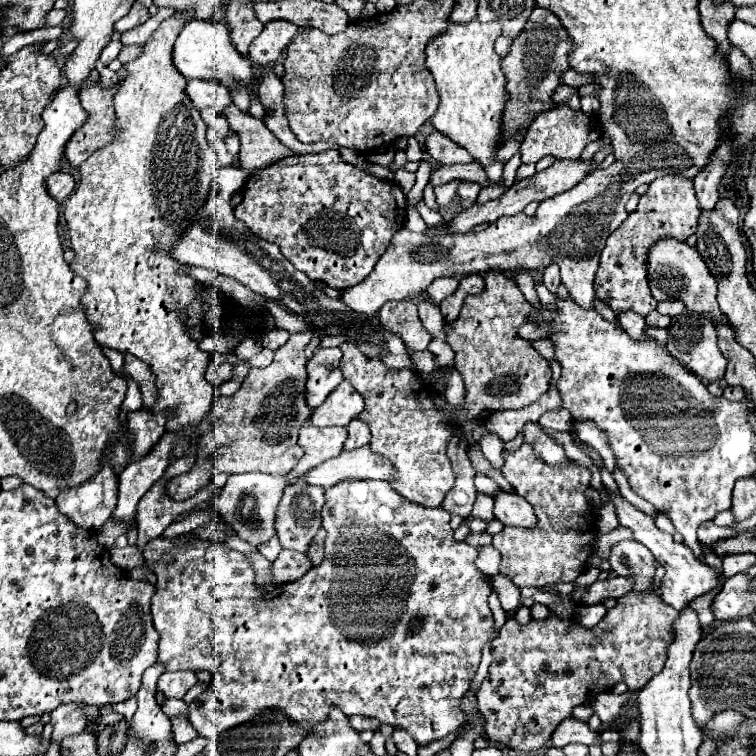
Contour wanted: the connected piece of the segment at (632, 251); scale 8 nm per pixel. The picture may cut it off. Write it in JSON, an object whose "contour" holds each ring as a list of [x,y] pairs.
{"contour":[[[672,174],[652,182],[646,194],[642,194],[638,208],[620,224],[620,228],[616,228],[616,232],[612,232],[612,236],[608,236],[594,280],[596,298],[608,304],[614,314],[624,314],[632,310],[640,316],[648,316],[658,304],[652,298],[648,286],[648,248],[656,244],[654,240],[662,240],[664,236],[672,236],[674,240],[688,240],[696,232],[698,214],[700,208],[696,204],[696,194],[690,178]]]}

